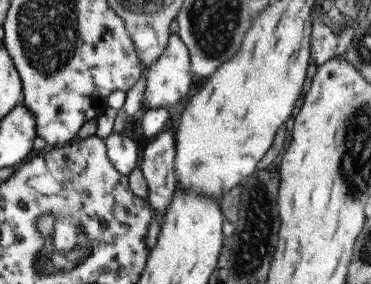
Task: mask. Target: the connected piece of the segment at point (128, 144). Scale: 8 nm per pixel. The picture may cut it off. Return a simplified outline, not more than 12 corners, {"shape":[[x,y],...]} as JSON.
{"shape":[[112,132],[106,149],[111,164],[128,177],[139,162],[130,137]]}

